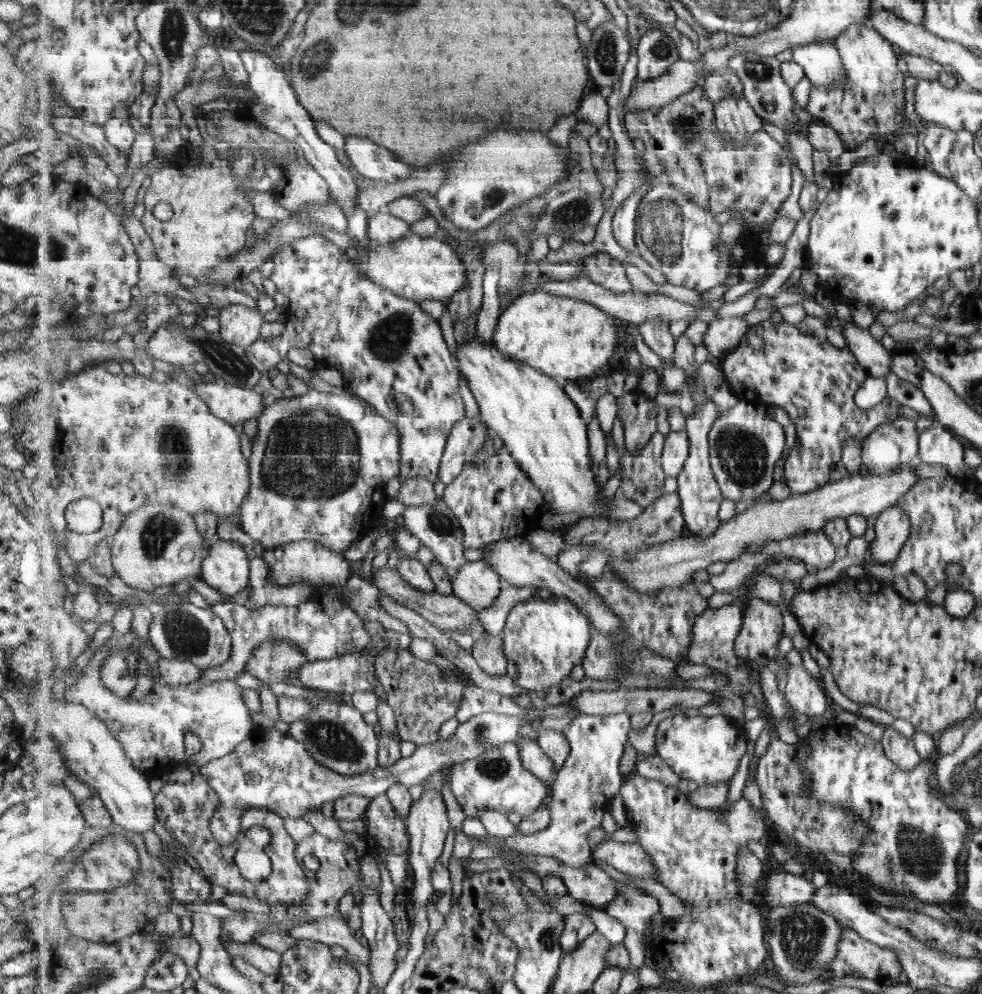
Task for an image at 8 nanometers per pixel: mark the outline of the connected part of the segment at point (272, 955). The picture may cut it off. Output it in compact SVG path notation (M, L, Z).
M227 939L220 941L231 957L238 956L245 958L247 962L253 964L255 968L259 968L266 975L274 974L279 976L282 963L282 954L280 952L255 942L240 943Z

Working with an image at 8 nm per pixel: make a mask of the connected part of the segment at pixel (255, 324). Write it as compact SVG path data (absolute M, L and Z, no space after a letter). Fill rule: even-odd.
M241 304L229 305L220 310L218 318L219 333L226 342L247 350L260 340L259 332L265 318L257 309L247 308Z

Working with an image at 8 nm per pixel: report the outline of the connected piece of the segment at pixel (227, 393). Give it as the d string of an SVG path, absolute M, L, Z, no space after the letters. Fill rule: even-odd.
M216 377L208 382L195 382L192 388L197 390L199 397L209 405L213 415L237 428L249 418L258 420L267 408L262 404L259 392L232 385L223 377Z

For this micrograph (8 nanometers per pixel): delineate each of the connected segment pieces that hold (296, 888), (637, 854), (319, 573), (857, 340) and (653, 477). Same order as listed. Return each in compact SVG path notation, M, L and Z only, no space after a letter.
M251 807L243 814L240 814L241 831L247 832L255 824L261 824L265 828L269 828L272 832L273 842L277 842L277 860L273 860L273 874L271 875L271 904L276 905L279 900L283 902L298 903L304 902L309 895L311 884L307 882L305 868L300 865L299 858L296 857L295 852L298 852L298 843L290 835L286 829L286 822L281 815L277 815L273 811L262 809L261 807Z
M612 839L597 844L594 859L603 860L626 876L659 882L649 853L638 843L619 843Z
M296 541L284 545L273 551L265 551L263 560L268 564L270 574L267 578L273 580L275 585L295 584L295 582L310 582L314 588L323 585L347 584L352 575L350 559L343 553L326 548L316 541Z
M854 321L842 322L844 330L842 335L846 340L847 348L858 358L861 366L869 376L884 378L889 371L892 351L883 347L881 340L875 340L868 330L861 328Z
M657 431L647 446L622 455L622 481L618 490L643 508L667 494L663 492L663 482L669 477L662 465L665 445L666 436Z

